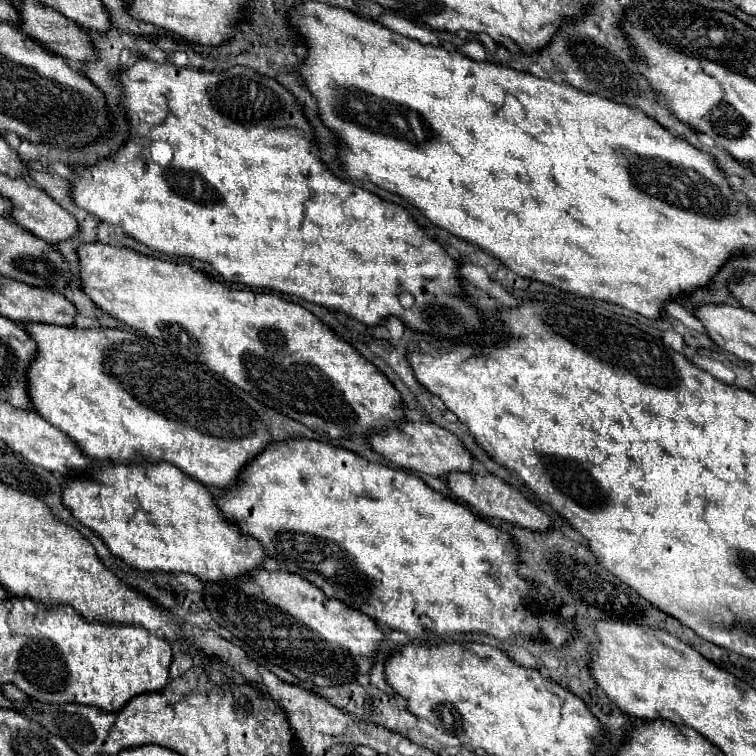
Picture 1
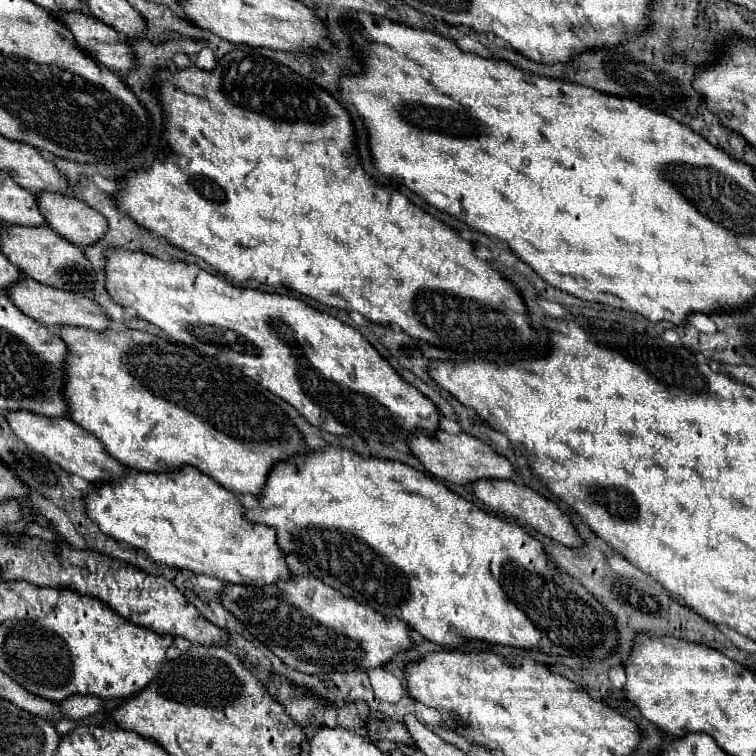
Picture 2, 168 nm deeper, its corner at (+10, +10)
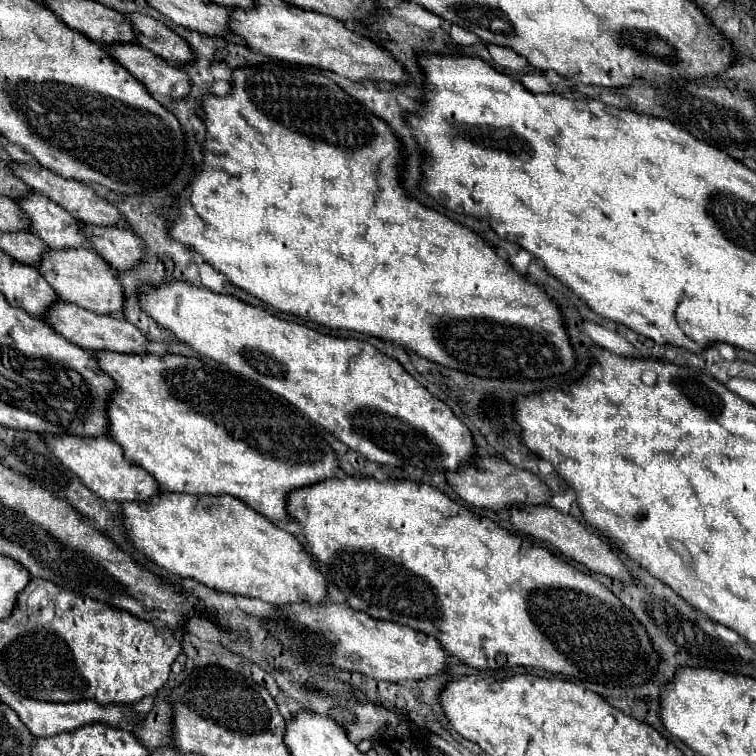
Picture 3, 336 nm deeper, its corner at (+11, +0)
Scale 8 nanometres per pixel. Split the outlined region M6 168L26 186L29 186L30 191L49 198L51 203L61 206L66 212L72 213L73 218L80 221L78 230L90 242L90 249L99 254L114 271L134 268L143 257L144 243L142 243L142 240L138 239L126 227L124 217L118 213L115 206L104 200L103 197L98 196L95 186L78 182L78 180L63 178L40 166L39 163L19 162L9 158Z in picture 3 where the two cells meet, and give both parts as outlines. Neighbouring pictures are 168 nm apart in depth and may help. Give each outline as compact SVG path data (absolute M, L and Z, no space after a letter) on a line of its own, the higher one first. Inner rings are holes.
M7 159L6 168L9 169L16 178L19 178L26 186L29 186L30 191L36 194L41 194L51 200L51 203L57 204L64 208L64 211L70 212L73 218L83 222L84 224L102 225L126 225L122 214L118 213L113 204L99 197L97 188L92 185L78 182L78 180L63 178L51 170L40 166L39 163L19 162L17 160Z
M80 222L78 230L83 237L90 242L90 249L99 254L105 263L114 271L128 270L134 268L141 260L144 253L144 243L130 232L126 225L102 225L84 224Z

